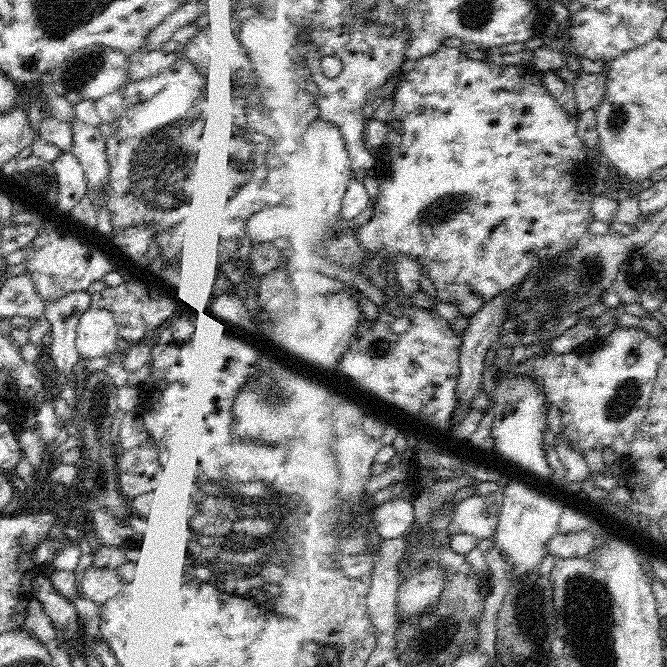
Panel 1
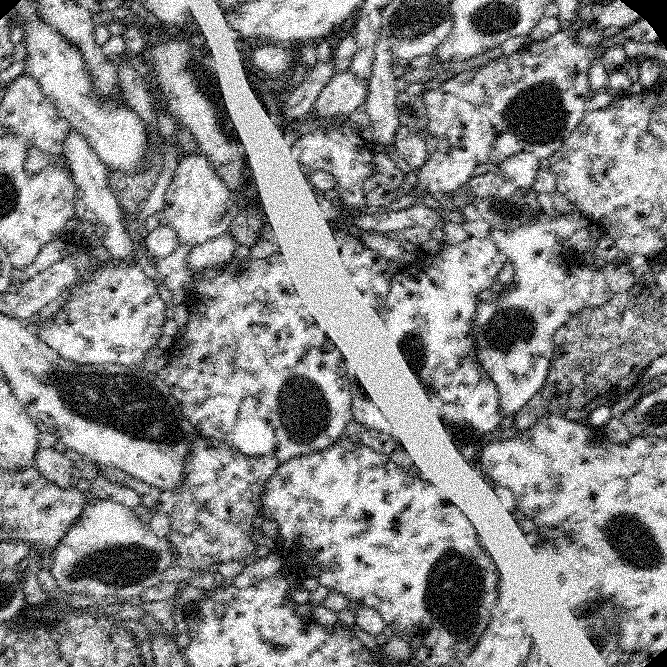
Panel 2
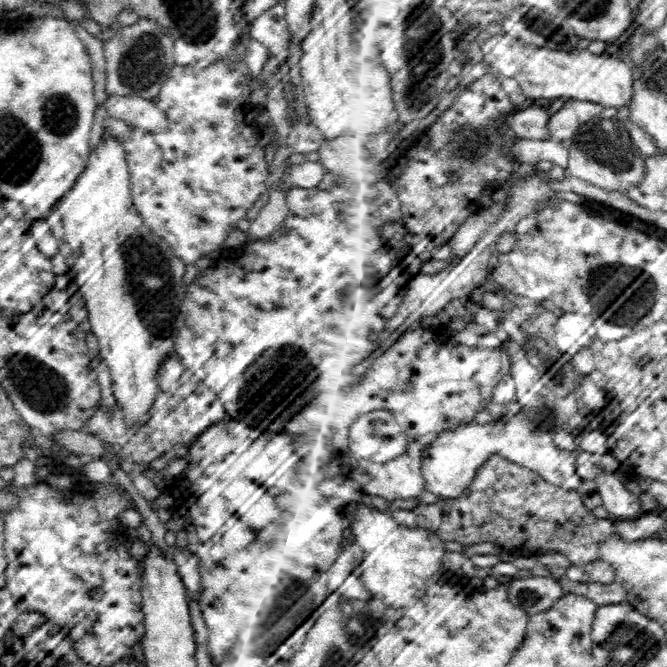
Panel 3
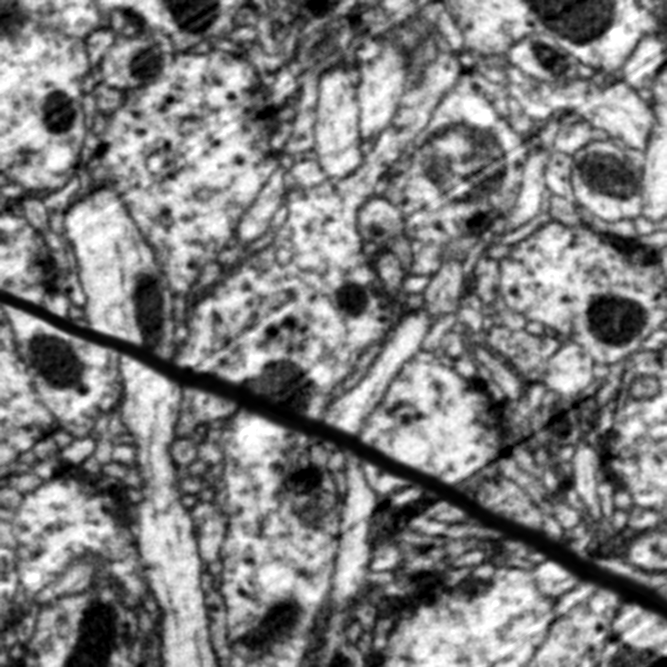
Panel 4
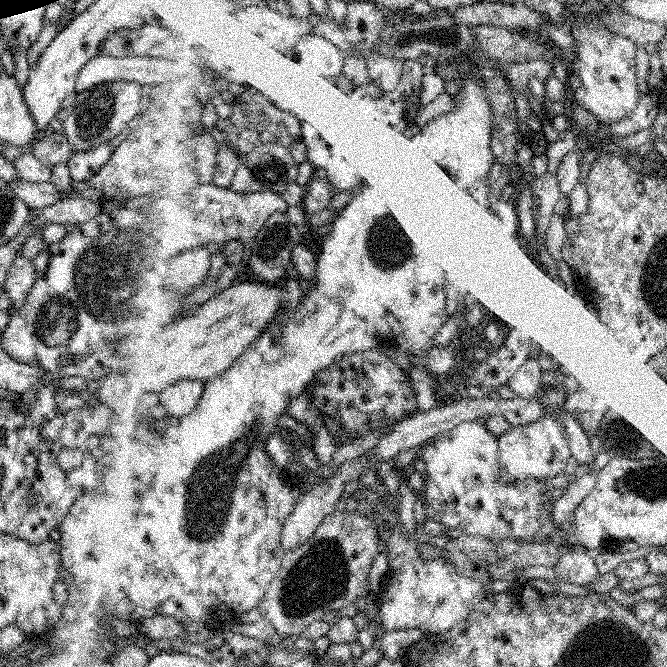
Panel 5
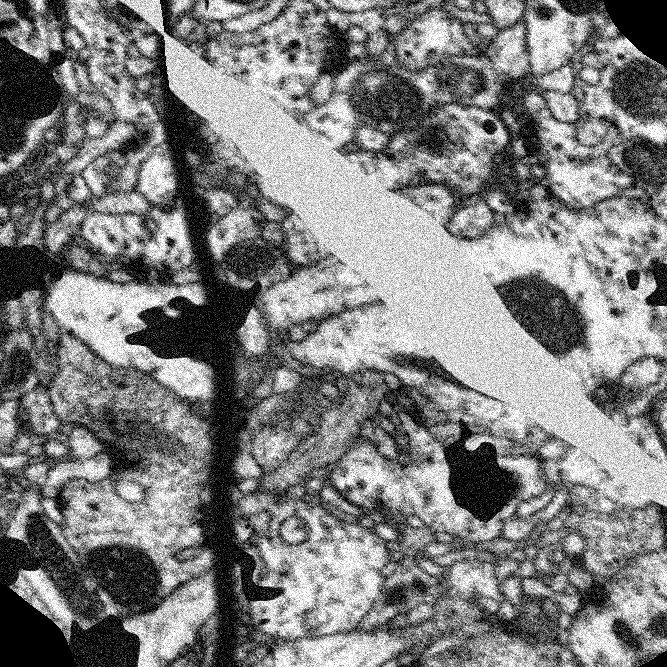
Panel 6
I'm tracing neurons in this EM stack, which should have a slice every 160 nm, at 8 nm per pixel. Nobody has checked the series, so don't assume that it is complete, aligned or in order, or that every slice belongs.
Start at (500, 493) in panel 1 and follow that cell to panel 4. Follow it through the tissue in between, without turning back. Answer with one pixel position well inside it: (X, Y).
(209, 527)

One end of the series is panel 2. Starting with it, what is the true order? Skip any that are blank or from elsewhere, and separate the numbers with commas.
2, 3, 4, 1, 5, 6

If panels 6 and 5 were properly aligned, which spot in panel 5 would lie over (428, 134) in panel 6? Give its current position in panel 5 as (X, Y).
(134, 323)

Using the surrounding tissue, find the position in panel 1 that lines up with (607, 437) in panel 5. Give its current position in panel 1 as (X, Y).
(527, 569)

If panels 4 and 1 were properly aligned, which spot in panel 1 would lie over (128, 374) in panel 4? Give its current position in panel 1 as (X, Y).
(550, 423)

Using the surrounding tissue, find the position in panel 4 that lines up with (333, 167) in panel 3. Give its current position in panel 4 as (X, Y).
(332, 162)

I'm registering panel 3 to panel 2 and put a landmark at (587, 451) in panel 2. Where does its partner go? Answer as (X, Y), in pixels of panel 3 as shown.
(441, 578)

